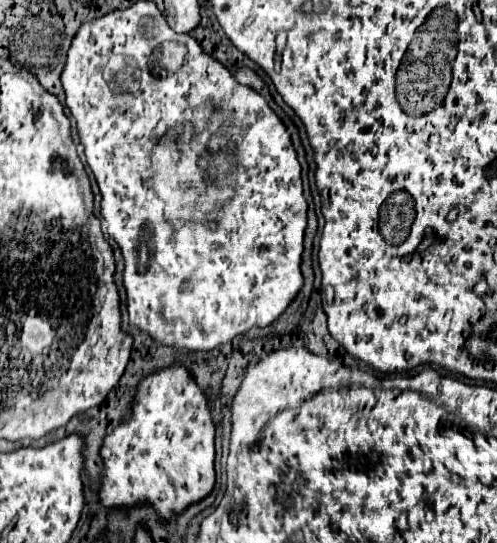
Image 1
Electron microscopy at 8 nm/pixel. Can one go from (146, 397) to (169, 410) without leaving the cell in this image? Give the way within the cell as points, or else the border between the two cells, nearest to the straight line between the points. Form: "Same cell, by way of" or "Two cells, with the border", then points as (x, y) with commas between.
Same cell, by way of (164, 413)

